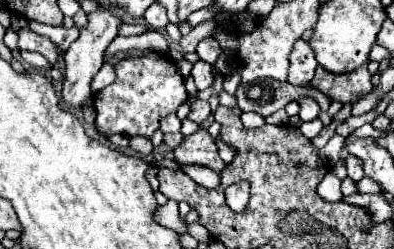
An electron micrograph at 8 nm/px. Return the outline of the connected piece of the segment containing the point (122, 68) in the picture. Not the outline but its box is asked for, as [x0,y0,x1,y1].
[94,52,188,138]

